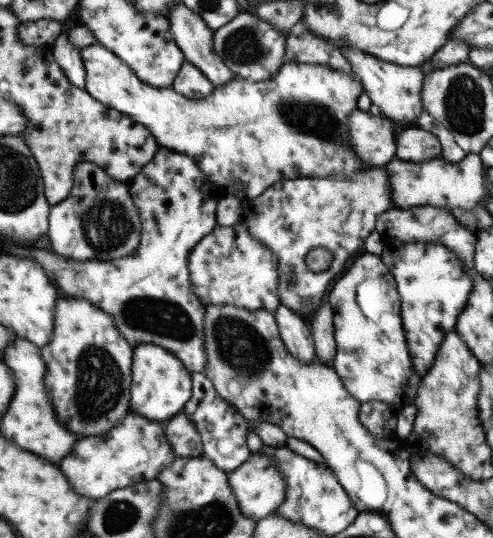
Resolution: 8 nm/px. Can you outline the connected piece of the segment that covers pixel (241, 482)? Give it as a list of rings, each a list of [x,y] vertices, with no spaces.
[[[257,452],[250,454],[243,465],[227,473],[227,482],[231,487],[235,500],[237,501],[240,513],[245,518],[257,522],[262,518],[274,513],[274,510],[281,504],[284,497],[285,483],[275,463]]]

